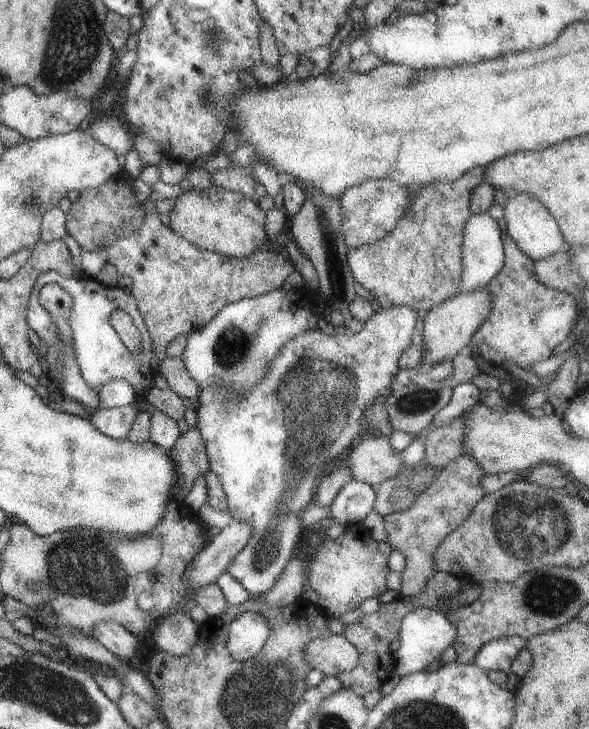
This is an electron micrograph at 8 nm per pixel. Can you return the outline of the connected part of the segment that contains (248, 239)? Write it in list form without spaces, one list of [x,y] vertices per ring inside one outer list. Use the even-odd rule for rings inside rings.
[[[211,186],[204,190],[189,189],[173,199],[168,228],[196,248],[224,256],[244,258],[257,251],[267,240],[264,211],[247,196]]]

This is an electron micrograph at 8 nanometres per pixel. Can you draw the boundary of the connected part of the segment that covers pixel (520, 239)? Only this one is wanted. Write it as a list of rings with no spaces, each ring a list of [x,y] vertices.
[[[525,192],[507,197],[507,202],[503,204],[502,217],[505,220],[506,236],[524,256],[532,261],[545,259],[565,248],[565,242],[562,240],[553,218],[533,196],[527,195]]]

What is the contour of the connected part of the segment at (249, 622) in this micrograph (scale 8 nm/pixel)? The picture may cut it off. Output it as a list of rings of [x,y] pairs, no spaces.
[[[257,613],[239,615],[227,629],[225,649],[235,661],[243,661],[254,656],[270,632],[264,618]]]

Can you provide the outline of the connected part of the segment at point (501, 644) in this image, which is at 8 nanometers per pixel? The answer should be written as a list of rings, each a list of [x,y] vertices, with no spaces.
[[[514,635],[494,639],[479,648],[472,664],[485,673],[490,670],[506,673],[517,652],[524,647],[526,648],[526,640]]]

